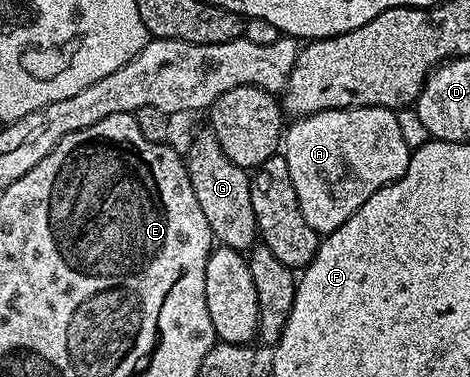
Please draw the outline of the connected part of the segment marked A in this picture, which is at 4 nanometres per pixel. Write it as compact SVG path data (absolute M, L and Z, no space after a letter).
M330 108L292 124L285 132L289 178L293 178L305 222L320 234L337 230L377 190L397 182L409 166L413 149L405 146L401 126L390 108Z

